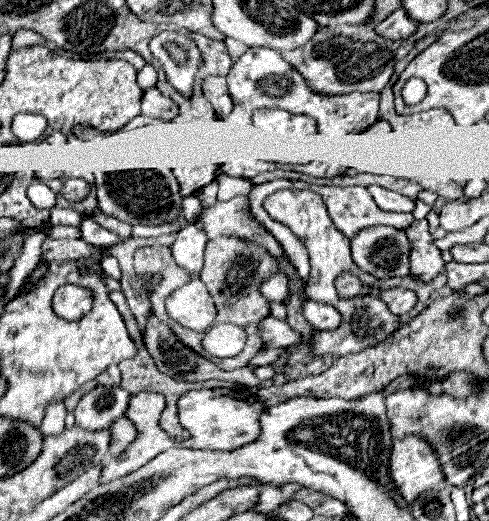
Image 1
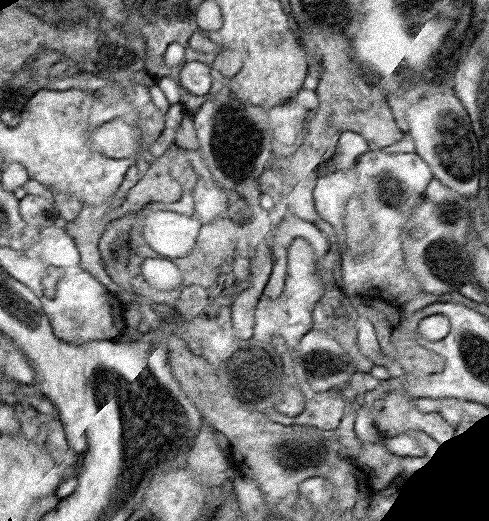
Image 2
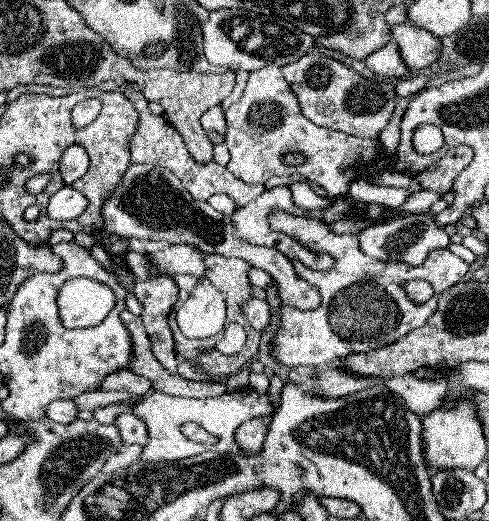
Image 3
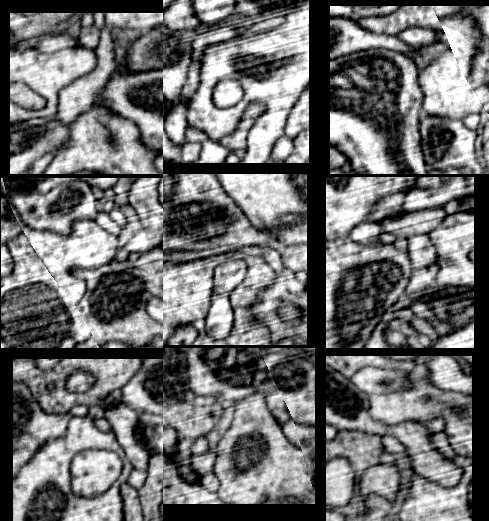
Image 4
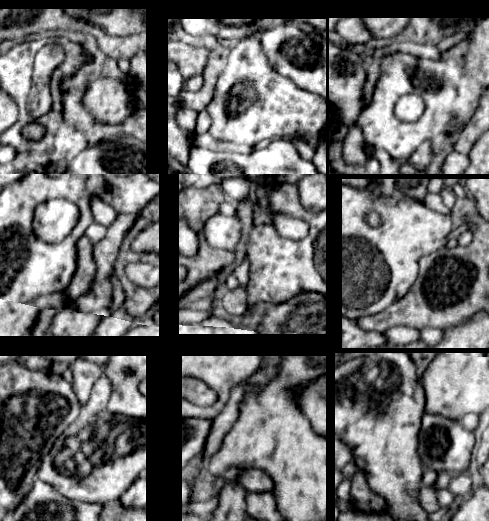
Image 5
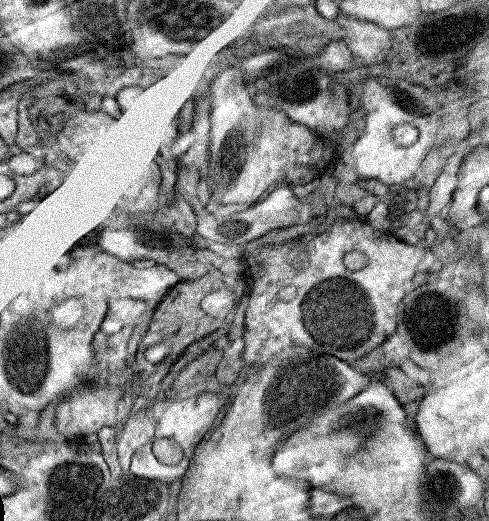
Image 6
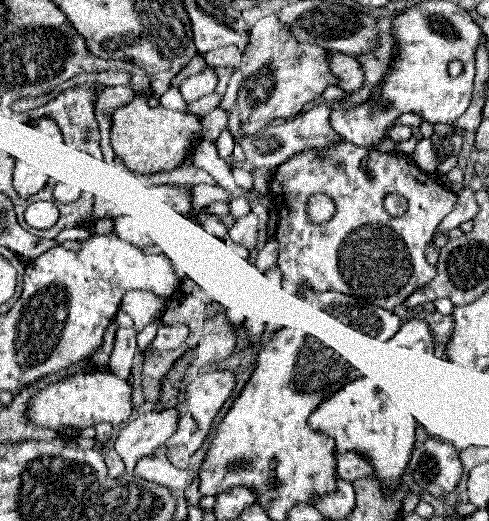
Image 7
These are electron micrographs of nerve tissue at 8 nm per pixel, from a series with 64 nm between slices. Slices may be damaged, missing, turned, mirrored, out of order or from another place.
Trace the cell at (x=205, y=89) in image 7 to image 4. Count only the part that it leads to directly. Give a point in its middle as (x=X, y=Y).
(x=167, y=442)

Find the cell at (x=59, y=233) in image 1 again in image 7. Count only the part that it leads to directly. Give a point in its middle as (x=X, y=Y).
(x=70, y=294)

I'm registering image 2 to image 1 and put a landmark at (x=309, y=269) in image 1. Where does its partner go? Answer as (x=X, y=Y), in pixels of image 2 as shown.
(x=268, y=304)

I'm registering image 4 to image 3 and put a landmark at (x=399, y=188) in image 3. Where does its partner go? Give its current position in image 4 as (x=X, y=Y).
(x=198, y=142)

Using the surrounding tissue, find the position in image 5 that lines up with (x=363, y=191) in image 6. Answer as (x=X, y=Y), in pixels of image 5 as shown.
(x=368, y=160)

